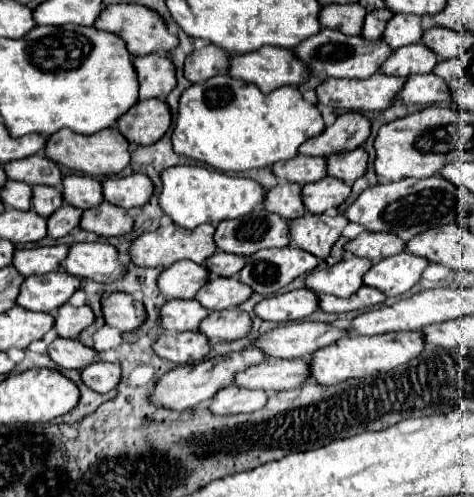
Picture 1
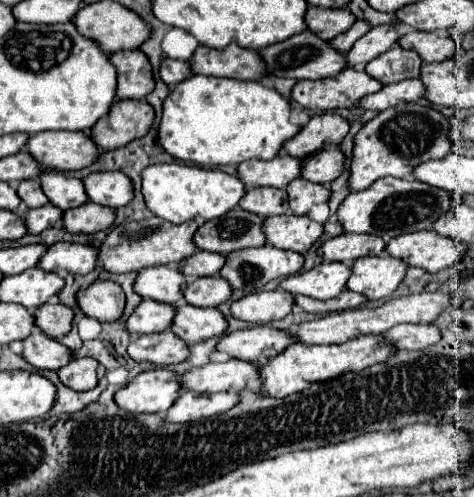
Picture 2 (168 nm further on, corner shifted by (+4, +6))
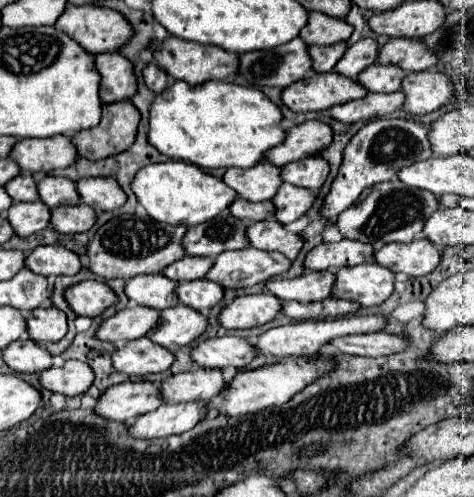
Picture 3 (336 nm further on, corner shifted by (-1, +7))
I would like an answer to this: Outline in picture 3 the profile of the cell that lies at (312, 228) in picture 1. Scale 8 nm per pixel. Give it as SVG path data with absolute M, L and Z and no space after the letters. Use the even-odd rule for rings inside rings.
M261 220L247 224L247 236L253 248L275 250L285 254L289 260L295 260L303 246L303 238L299 234L287 232L277 220Z

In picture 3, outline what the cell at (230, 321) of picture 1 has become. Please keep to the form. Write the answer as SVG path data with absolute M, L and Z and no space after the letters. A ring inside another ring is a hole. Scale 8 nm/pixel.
M177 304L159 312L159 322L147 336L163 348L177 348L191 344L205 332L205 328L205 316L201 316L197 310L189 306Z

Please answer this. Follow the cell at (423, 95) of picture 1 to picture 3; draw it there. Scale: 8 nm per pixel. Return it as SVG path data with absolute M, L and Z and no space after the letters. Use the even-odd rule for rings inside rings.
M403 92L393 94L367 94L361 100L353 100L347 104L333 106L329 110L329 116L343 122L343 124L355 124L357 120L375 120L379 116L387 116L401 108L405 96Z

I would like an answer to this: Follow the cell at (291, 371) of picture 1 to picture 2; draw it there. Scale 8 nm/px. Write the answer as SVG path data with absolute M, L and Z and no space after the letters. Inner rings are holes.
M230 359L226 363L208 363L204 367L190 369L182 375L182 385L188 391L218 393L218 391L242 391L250 379L260 379L260 365L248 361Z

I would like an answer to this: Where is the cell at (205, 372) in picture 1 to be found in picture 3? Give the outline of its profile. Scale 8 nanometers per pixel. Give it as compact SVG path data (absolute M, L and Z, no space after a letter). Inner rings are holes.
M123 382L107 388L93 408L97 416L117 422L133 422L161 404L157 388L151 382Z

